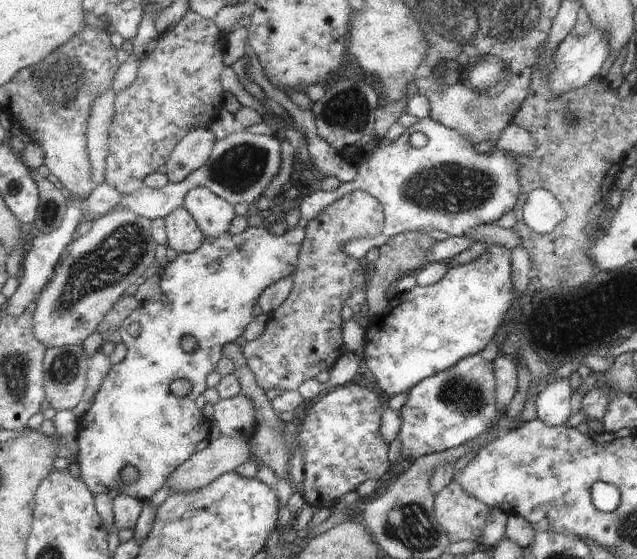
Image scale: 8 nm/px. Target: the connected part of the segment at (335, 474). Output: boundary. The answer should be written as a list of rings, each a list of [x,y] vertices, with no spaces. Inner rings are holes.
[[[357,383],[323,393],[314,401],[303,424],[303,429],[293,437],[298,442],[297,446],[301,446],[305,453],[305,500],[307,504],[317,508],[335,509],[345,494],[358,492],[360,486],[369,479],[381,480],[389,472],[391,468],[389,443],[381,432],[386,409],[386,399],[377,390],[369,390]]]

